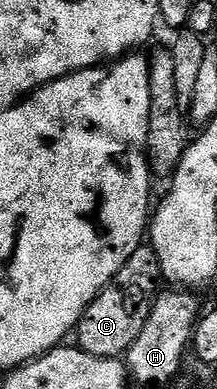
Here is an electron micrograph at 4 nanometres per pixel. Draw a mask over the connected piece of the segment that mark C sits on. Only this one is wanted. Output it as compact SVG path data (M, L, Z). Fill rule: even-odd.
M152 245L138 246L127 264L119 268L117 275L101 289L99 296L95 296L95 300L83 312L75 331L75 342L80 350L96 358L120 359L127 354L139 332L143 332L143 324L147 324L147 316L159 293L157 282L161 281L159 256Z

